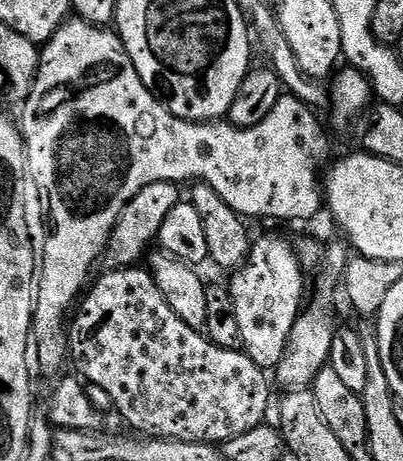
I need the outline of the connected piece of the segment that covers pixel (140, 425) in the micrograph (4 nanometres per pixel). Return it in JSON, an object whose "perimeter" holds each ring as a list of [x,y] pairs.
{"perimeter":[[[114,268],[111,271],[99,282],[97,279],[81,299],[78,319],[76,314],[72,322],[70,358],[72,366],[74,362],[77,373],[90,386],[108,392],[113,409],[122,413],[123,420],[134,429],[131,431],[146,438],[225,444],[229,438],[252,432],[252,428],[267,421],[270,382],[263,367],[257,366],[242,350],[220,348],[205,333],[184,324],[184,320],[172,312],[149,269]]]}

